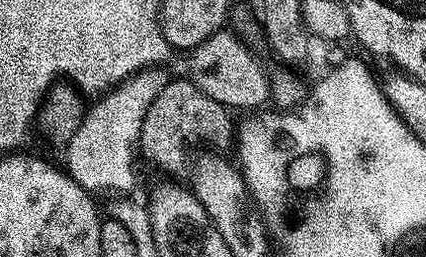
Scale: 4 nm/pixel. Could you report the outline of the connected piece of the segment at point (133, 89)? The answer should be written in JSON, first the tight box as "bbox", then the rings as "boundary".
{"bbox":[63,64,173,192],"boundary":[[[155,64],[128,75],[112,87],[111,91],[100,97],[103,99],[86,109],[76,134],[63,148],[63,164],[67,173],[85,190],[115,192],[115,184],[105,185],[105,182],[99,182],[85,186],[85,180],[103,180],[103,174],[115,174],[117,164],[123,164],[123,150],[132,150],[127,156],[135,156],[133,149],[140,139],[142,124],[145,123],[150,104],[162,94],[163,88],[173,79],[172,72],[165,68],[167,67]]]}

